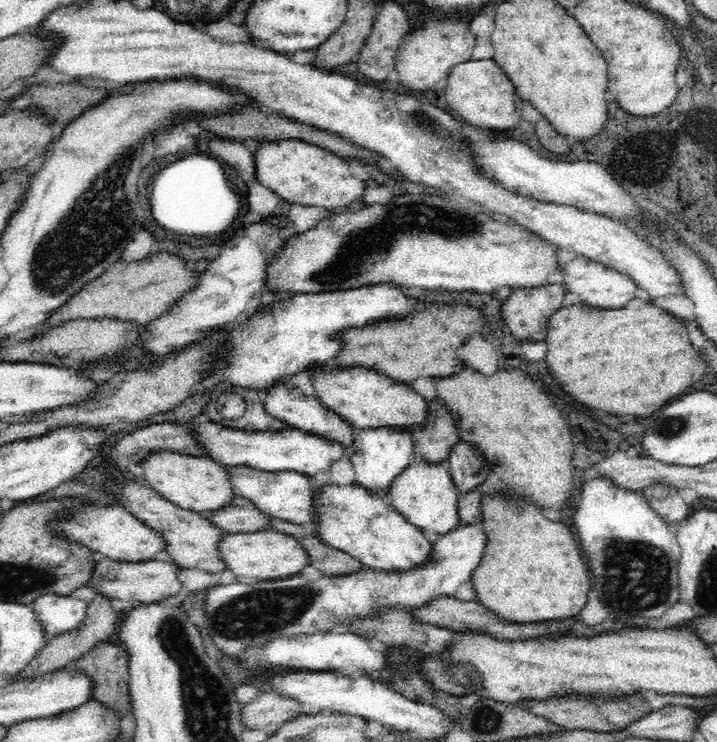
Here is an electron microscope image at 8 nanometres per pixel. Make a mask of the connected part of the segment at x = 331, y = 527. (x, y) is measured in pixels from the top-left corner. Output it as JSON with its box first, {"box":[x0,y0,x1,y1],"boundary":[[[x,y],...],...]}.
{"box":[314,483,434,571],"boundary":[[[356,483],[346,486],[326,485],[323,488],[318,486],[316,513],[318,513],[316,516],[318,527],[314,531],[317,537],[323,540],[326,546],[353,556],[364,567],[381,571],[410,571],[430,562],[431,556],[434,555],[434,552],[431,551],[431,542],[424,537],[421,529],[410,524],[402,514],[392,508],[384,495],[372,494],[372,492],[364,490],[364,487],[356,486]]]}

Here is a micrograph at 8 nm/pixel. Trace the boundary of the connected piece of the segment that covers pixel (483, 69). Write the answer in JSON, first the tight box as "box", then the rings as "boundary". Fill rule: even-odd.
{"box":[445,60,522,130],"boundary":[[[472,60],[470,62],[461,62],[452,67],[447,76],[447,85],[445,87],[445,97],[447,104],[460,114],[466,122],[470,120],[476,130],[507,130],[518,126],[518,118],[522,101],[510,84],[510,79],[506,78],[507,73],[502,68],[496,66],[495,60]]]}

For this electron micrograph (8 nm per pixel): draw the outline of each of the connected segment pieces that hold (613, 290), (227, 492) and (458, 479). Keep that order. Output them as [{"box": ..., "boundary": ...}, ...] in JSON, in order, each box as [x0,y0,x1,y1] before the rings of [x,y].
[{"box":[562,257,636,309],"boundary":[[[577,257],[572,262],[562,267],[564,272],[564,288],[566,292],[577,295],[581,302],[589,304],[590,307],[601,309],[624,308],[629,300],[636,297],[636,283],[617,270],[610,269],[604,264]]]},{"box":[140,451,236,512],"boundary":[[[160,451],[148,456],[140,463],[140,475],[143,483],[160,493],[164,500],[180,508],[194,512],[218,511],[234,503],[236,492],[232,485],[230,473],[224,466],[206,456],[181,455],[172,451]]]},{"box":[446,441,491,493],"boundary":[[[458,441],[446,460],[457,491],[467,493],[486,480],[491,468],[484,455],[472,444]]]}]

